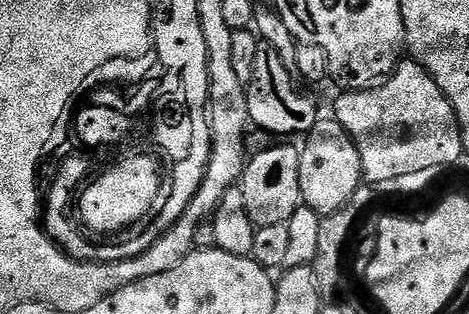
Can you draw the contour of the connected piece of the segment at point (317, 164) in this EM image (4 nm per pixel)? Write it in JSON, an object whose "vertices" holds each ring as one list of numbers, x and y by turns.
{"vertices":[[318,119,317,124,307,134,309,140,301,153,301,199,304,207,315,210,324,218,346,208,353,195,363,187,361,158,355,142,343,130,336,119]]}

